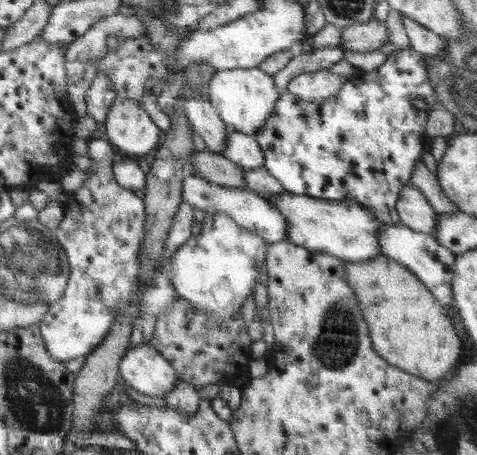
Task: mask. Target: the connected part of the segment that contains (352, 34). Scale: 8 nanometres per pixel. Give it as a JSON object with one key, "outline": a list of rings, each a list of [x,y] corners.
{"outline":[[[376,17],[367,23],[352,25],[341,29],[341,47],[344,52],[368,53],[389,44],[385,21]]]}

